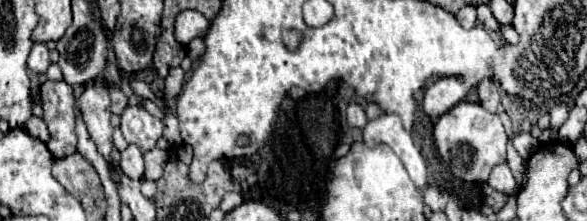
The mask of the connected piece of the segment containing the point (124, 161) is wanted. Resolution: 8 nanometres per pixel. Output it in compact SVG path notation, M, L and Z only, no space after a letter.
M129 145L123 153L121 153L121 161L119 161L121 171L131 177L131 179L141 179L143 177L143 153L135 147Z

